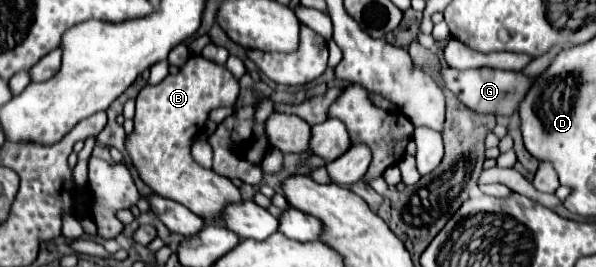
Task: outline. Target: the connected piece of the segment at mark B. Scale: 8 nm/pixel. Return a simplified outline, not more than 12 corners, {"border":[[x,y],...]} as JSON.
{"border":[[194,55],[138,93],[126,149],[158,195],[220,223],[242,203],[194,163],[210,111],[240,81]]}

